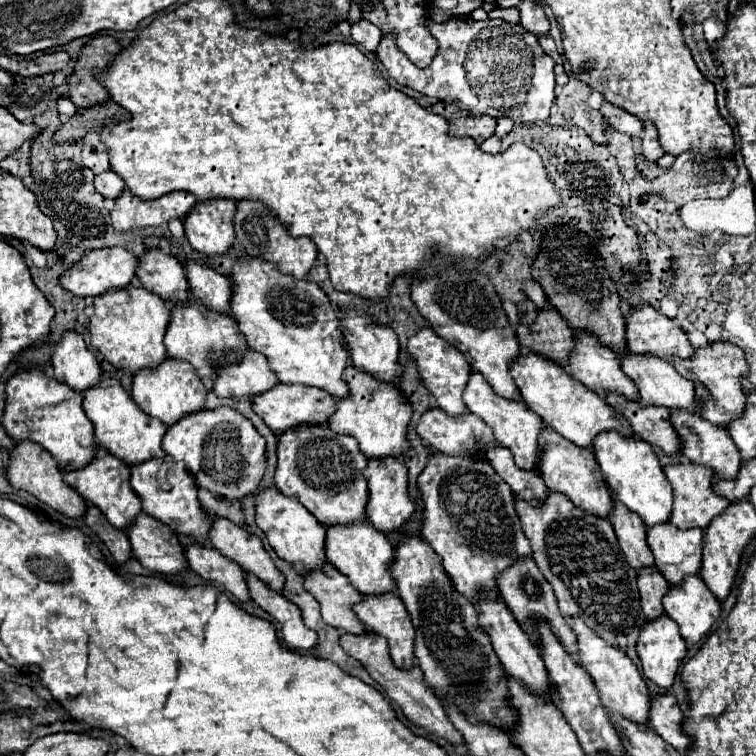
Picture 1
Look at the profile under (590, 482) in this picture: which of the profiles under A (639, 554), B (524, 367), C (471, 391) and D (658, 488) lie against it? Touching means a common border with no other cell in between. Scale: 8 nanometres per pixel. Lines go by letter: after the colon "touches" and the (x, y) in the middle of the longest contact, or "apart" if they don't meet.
A: touches (611, 509)
B: touches (566, 438)
C: touches (539, 446)
D: touches (602, 474)

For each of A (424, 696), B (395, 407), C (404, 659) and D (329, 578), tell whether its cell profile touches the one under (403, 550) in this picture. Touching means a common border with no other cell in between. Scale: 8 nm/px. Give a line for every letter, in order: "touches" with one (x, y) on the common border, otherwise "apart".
A: touches (427, 683)
B: apart
C: touches (412, 624)
D: apart

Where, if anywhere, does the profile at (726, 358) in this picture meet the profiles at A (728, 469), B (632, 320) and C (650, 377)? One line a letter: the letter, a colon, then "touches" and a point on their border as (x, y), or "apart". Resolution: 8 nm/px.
A: touches (710, 421)
B: touches (683, 357)
C: touches (690, 381)

